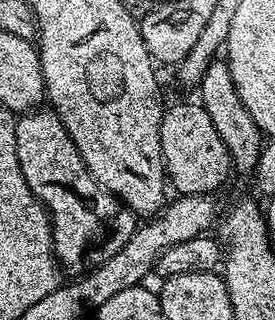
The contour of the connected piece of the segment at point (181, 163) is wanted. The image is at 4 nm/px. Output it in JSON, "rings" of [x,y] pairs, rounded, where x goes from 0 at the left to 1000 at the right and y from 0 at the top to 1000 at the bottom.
{"rings":[[[709,316],[698,322],[636,322],[604,338],[585,378],[585,478],[600,544],[625,588],[640,584],[651,609],[767,609],[825,559],[825,544],[844,544],[840,494],[818,466],[818,441],[789,403],[775,403],[775,378],[760,378],[760,353]]]}

